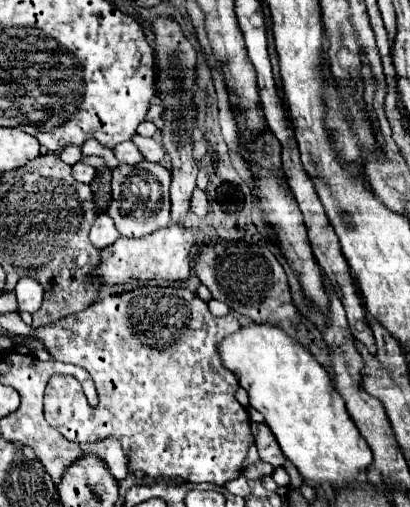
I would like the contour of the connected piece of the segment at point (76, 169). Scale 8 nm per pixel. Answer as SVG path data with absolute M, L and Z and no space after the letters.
M76 163L76 165L72 165L72 175L74 175L74 179L78 179L82 183L90 183L96 175L96 169L90 165L84 165L84 163Z

